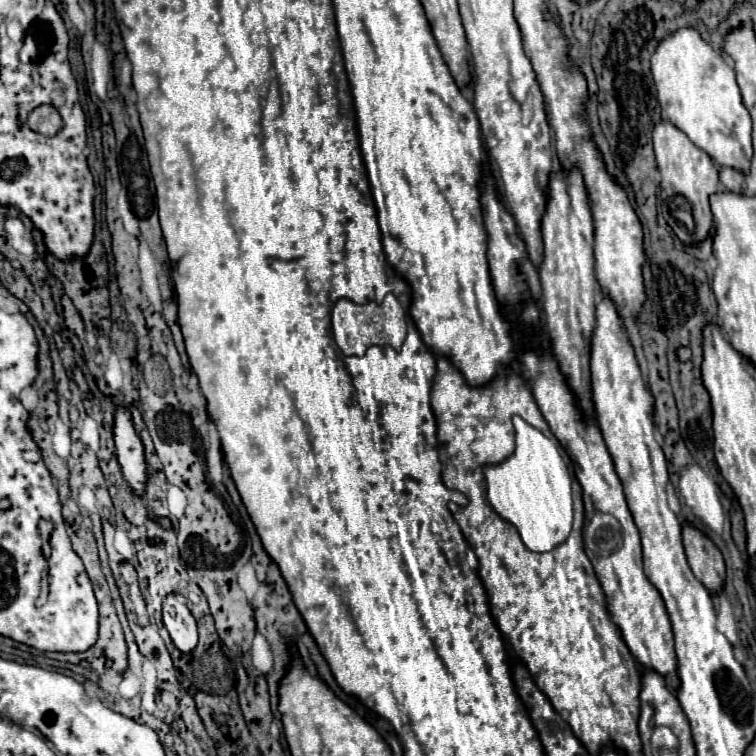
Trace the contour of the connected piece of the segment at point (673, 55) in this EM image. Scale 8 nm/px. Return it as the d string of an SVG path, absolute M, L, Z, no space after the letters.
M684 27L680 31L674 31L672 35L664 37L660 41L660 47L656 47L652 55L652 77L658 89L658 101L664 109L664 115L688 135L688 139L704 149L714 163L734 167L740 171L748 171L750 157L752 157L752 121L742 105L742 95L736 85L734 69L726 63L720 51L716 51L708 41L700 37L700 33L692 27Z

